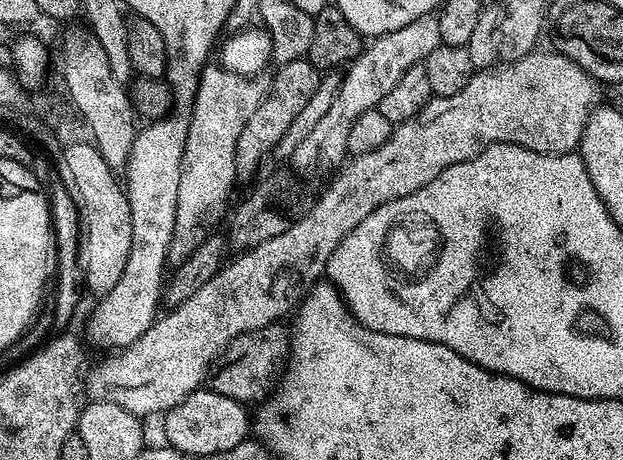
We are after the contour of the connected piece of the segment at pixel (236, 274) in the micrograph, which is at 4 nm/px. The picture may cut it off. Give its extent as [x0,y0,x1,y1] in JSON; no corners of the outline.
[83,51,599,419]

